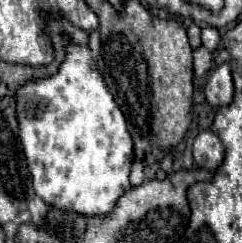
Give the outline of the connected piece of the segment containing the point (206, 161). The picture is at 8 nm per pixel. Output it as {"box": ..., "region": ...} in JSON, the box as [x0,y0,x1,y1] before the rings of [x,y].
{"box":[194,131,224,171],"region":[[[202,131],[194,139],[194,161],[198,167],[216,171],[224,161],[224,145],[212,131]]]}

